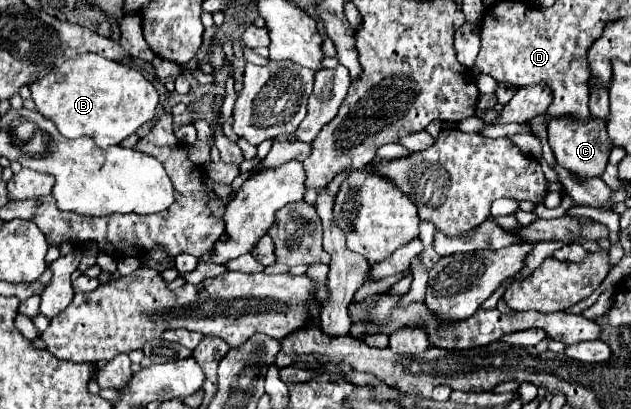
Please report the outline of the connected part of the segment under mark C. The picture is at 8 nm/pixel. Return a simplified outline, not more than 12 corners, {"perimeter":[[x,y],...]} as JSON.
{"perimeter":[[551,119],[557,163],[579,179],[603,175],[613,143],[601,119]]}

